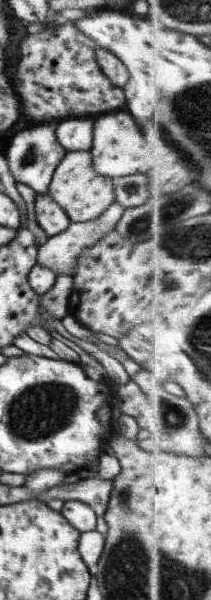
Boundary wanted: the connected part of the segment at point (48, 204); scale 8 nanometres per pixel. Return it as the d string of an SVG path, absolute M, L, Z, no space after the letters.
M46 192L35 193L34 219L48 237L64 231L69 224L65 211Z

